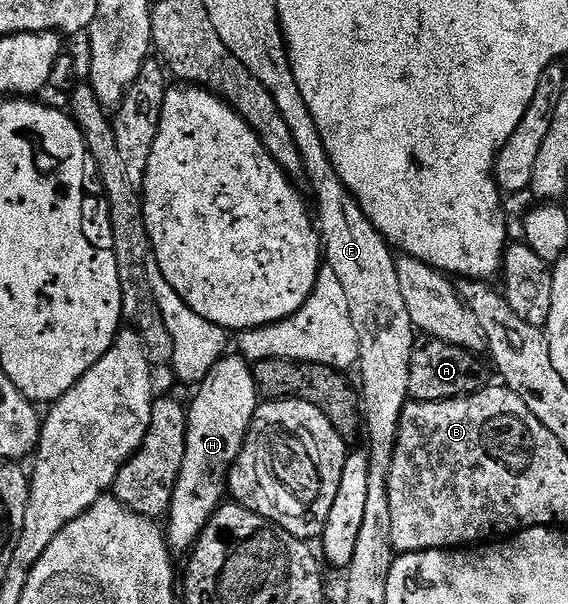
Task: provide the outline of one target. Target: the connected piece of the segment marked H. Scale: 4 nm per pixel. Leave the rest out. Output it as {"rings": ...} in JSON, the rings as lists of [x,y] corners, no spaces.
{"rings":[[[224,355],[213,371],[205,375],[189,401],[185,459],[181,459],[171,509],[165,518],[167,544],[176,554],[186,554],[194,546],[211,516],[224,504],[227,477],[261,404],[252,362],[242,355],[231,356]]]}

